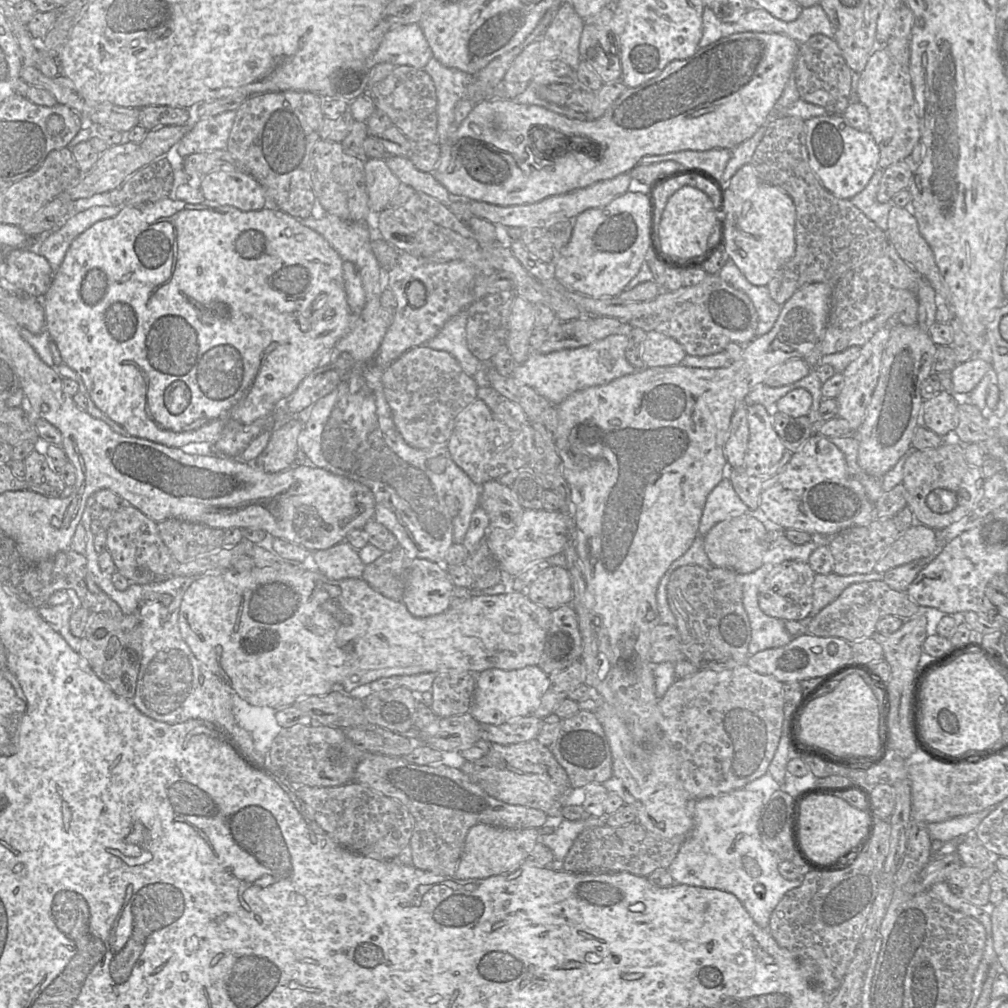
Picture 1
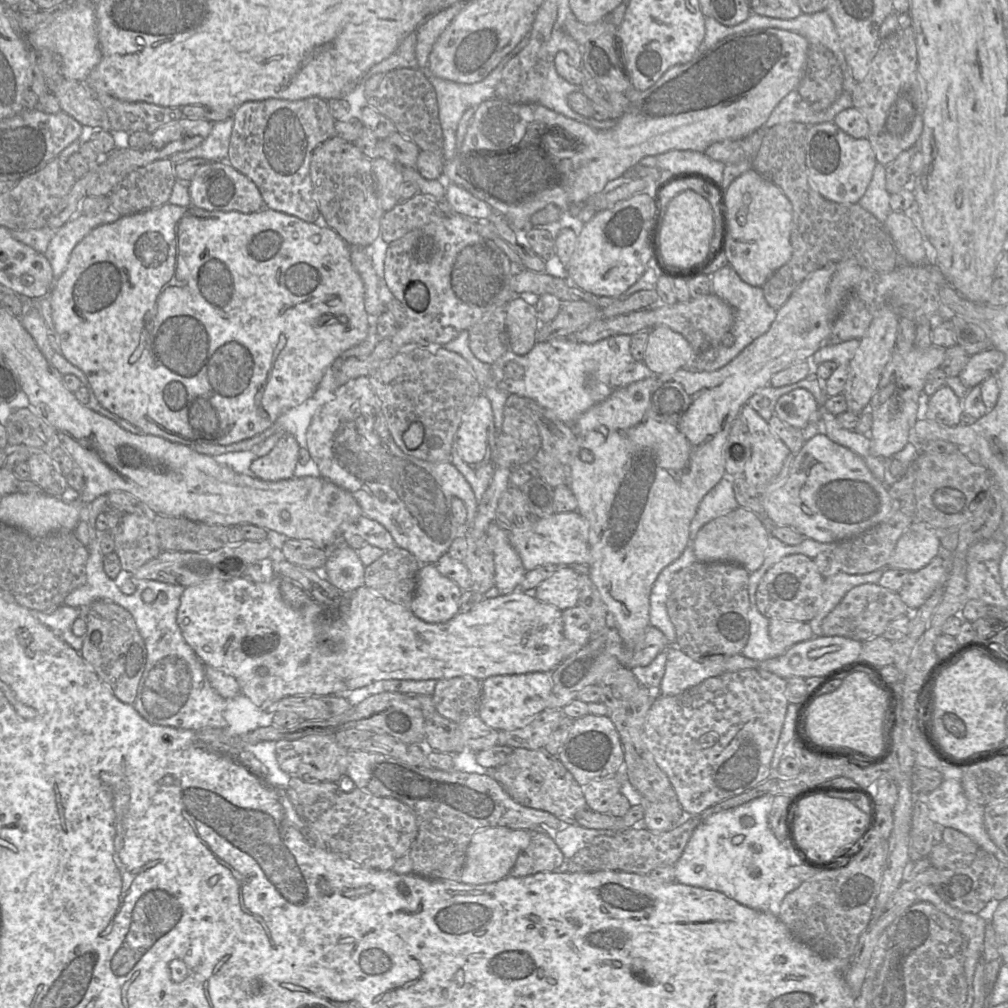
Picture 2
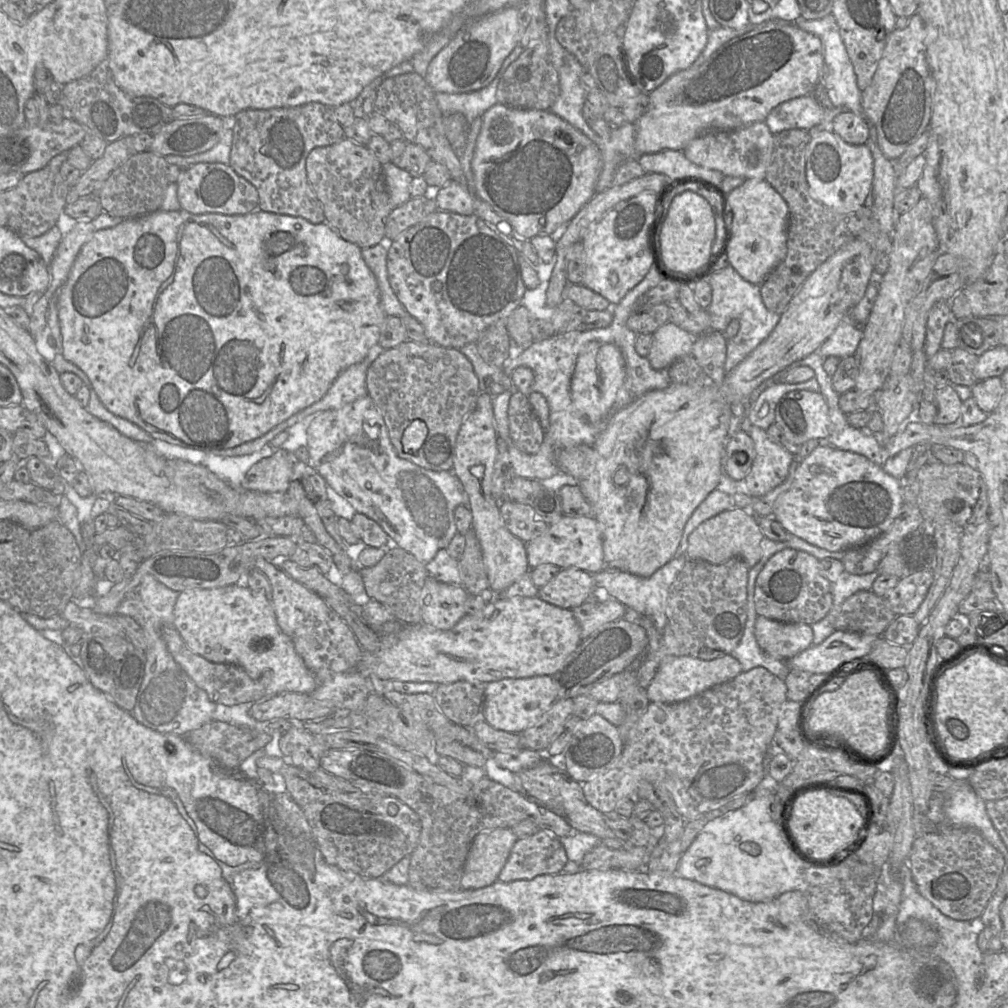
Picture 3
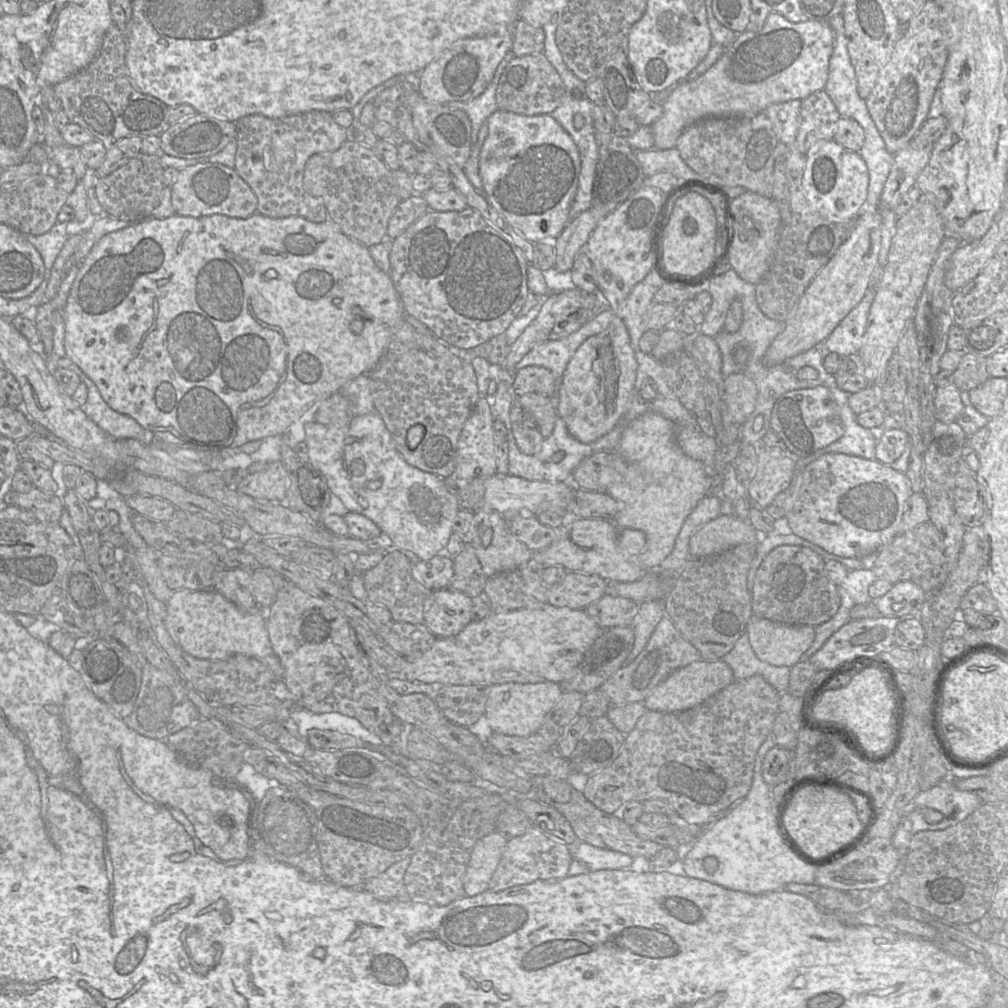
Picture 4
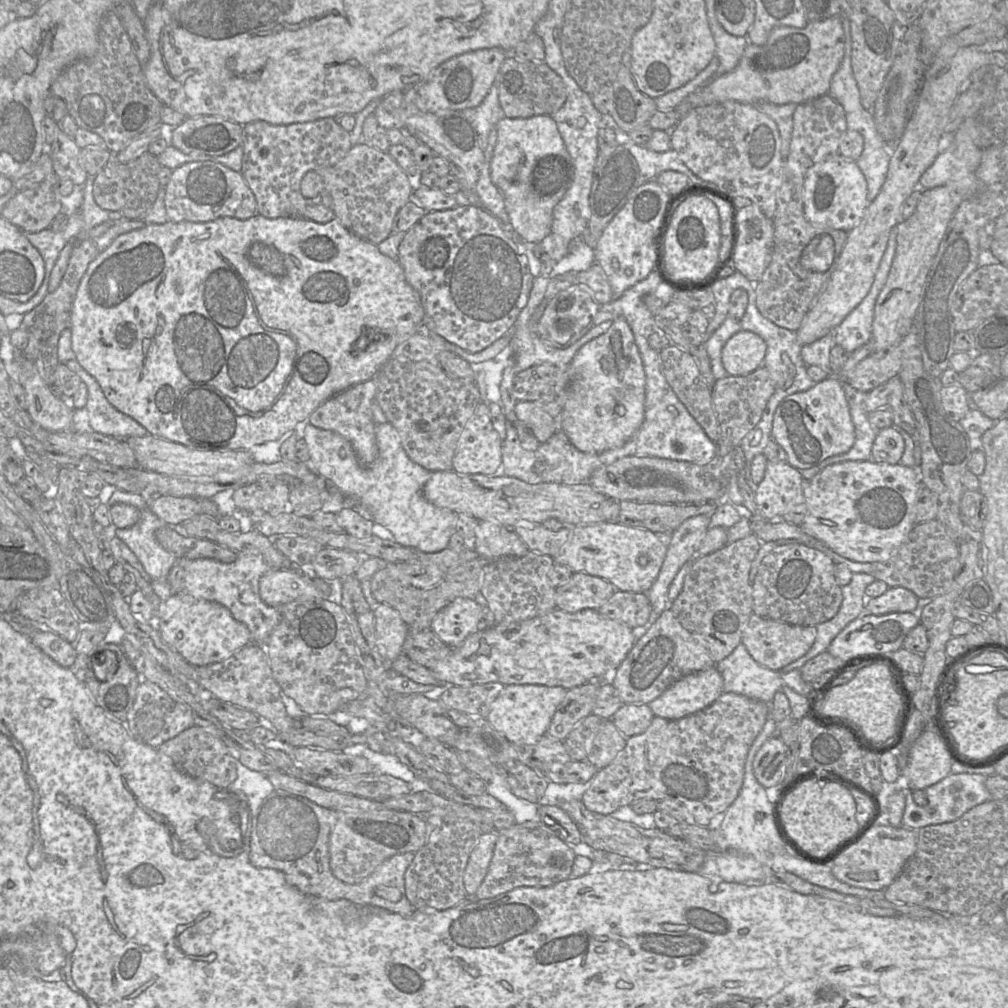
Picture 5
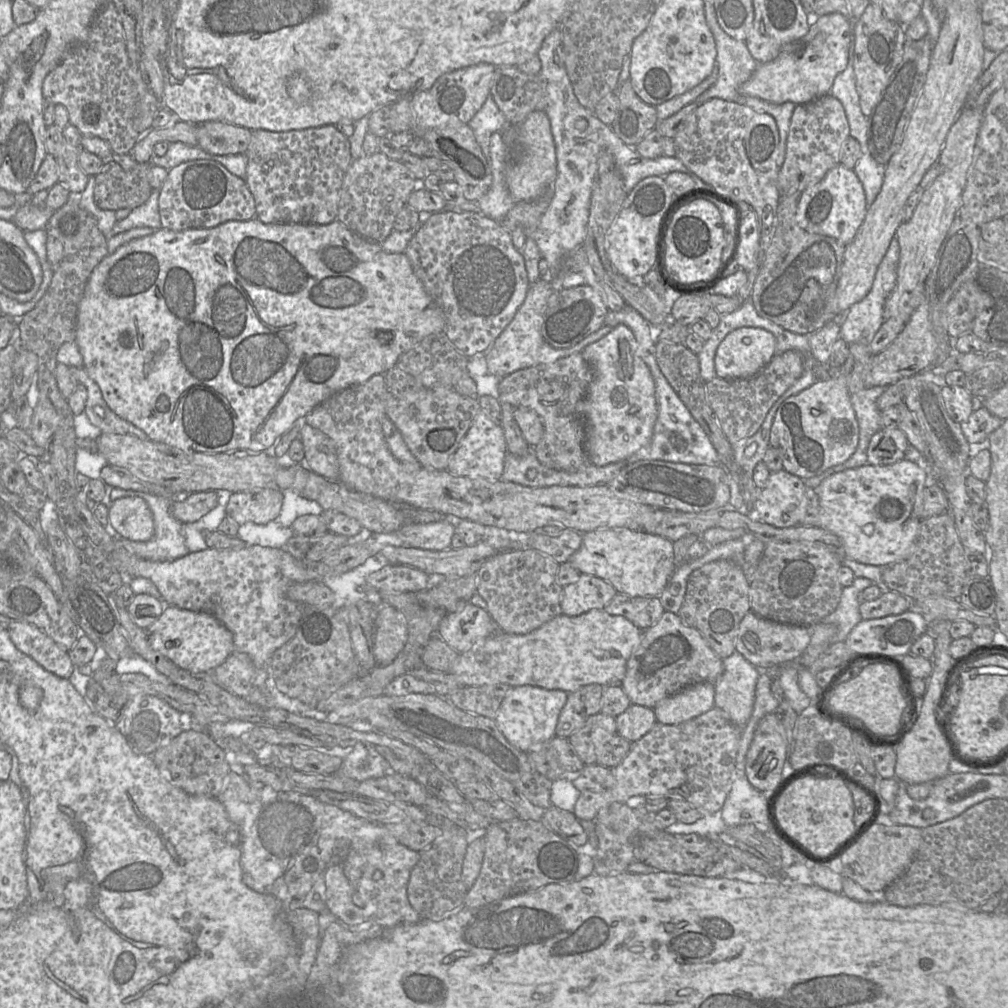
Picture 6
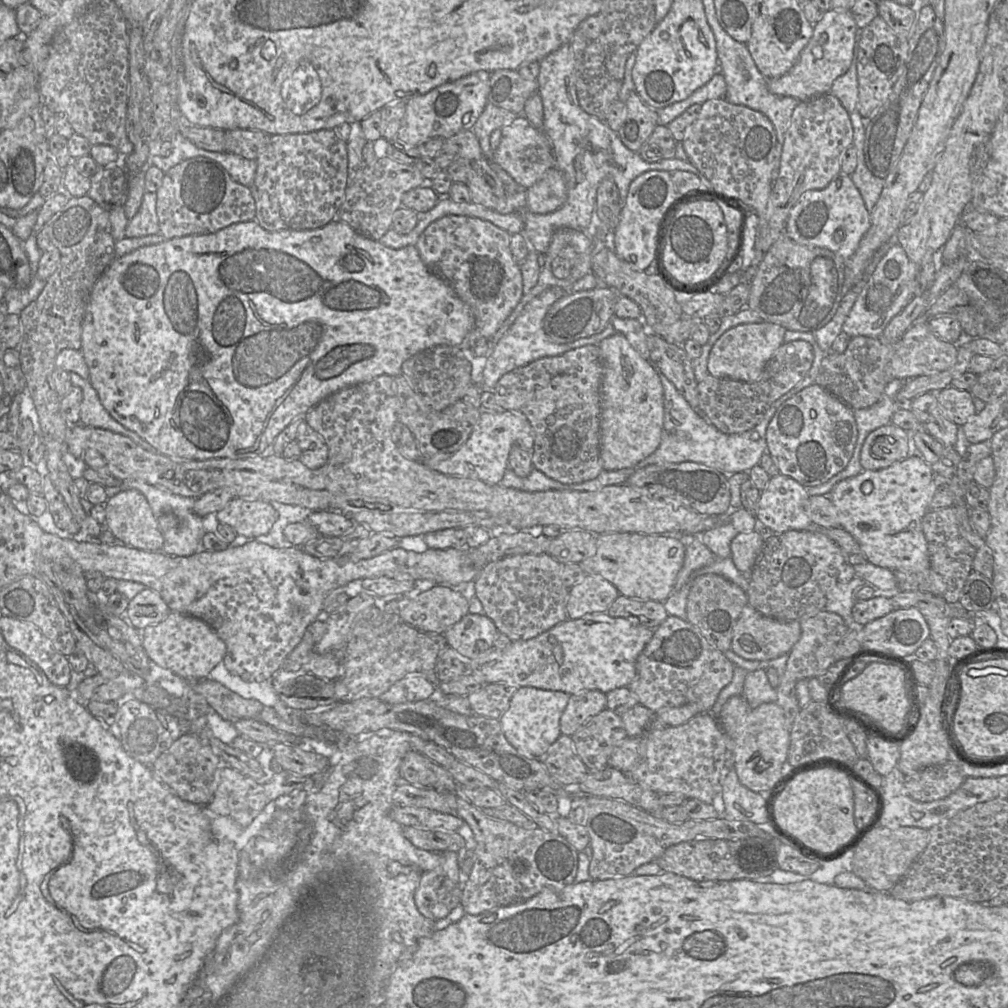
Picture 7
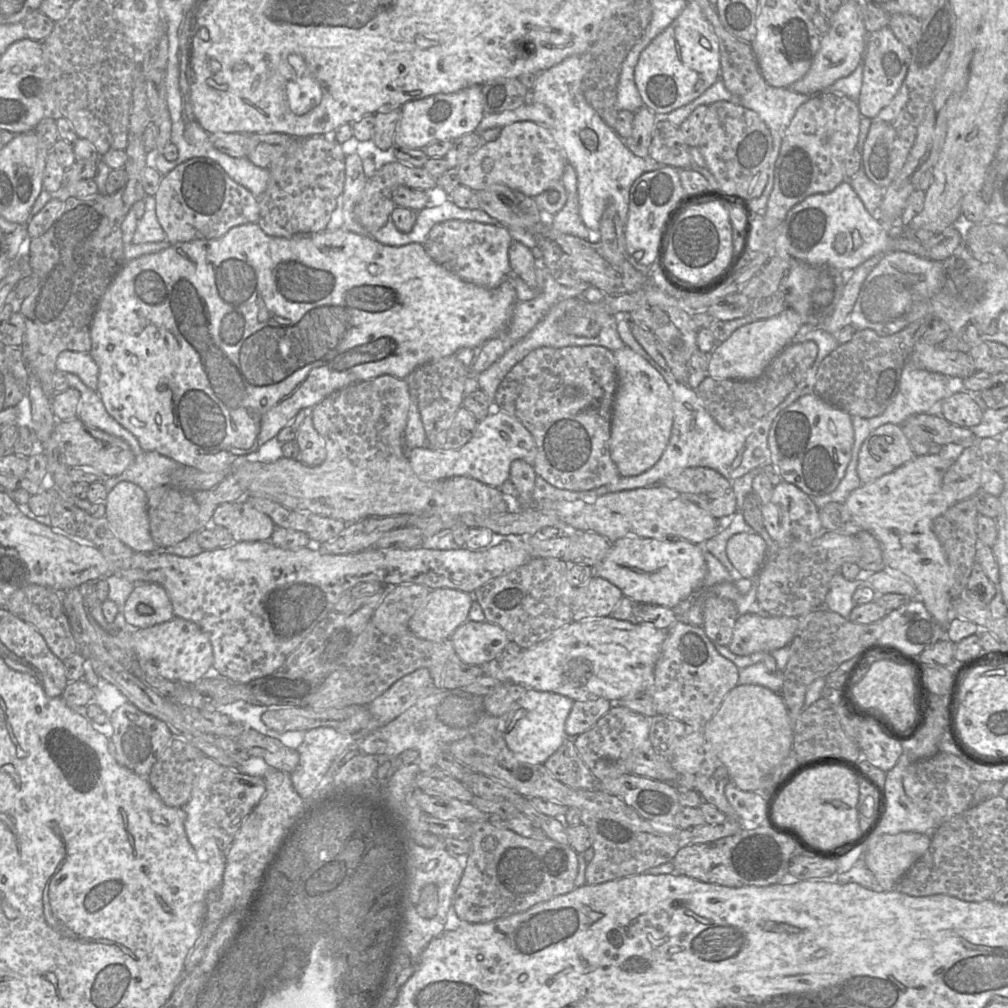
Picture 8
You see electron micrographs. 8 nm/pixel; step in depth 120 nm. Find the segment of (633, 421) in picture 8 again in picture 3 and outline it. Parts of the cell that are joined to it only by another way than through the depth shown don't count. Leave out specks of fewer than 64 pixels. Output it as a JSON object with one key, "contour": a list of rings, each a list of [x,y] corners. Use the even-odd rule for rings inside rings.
{"contour":[[[588,342],[577,357],[571,378],[571,399],[579,414],[589,423],[598,423],[604,419],[616,400],[625,375],[625,361],[616,345]]]}

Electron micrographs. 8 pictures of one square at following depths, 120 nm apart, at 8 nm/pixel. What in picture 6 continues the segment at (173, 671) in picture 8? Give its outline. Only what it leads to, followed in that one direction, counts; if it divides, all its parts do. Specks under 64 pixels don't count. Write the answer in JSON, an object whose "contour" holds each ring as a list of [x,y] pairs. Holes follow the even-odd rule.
{"contour":[[[165,605],[159,618],[145,630],[154,650],[178,667],[194,673],[214,669],[234,651],[232,633],[218,619],[206,612]]]}

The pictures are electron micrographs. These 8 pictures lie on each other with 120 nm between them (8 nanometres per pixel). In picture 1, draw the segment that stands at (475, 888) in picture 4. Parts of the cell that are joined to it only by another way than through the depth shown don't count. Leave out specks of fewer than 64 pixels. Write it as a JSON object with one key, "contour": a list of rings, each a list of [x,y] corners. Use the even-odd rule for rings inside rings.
{"contour":[[[476,824],[466,836],[464,850],[454,875],[457,879],[483,879],[519,866],[538,842],[538,828],[509,829]]]}

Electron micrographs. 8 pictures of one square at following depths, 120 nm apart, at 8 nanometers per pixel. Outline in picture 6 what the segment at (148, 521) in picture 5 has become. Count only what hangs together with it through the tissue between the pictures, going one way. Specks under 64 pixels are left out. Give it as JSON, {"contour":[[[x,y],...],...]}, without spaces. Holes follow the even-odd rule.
{"contour":[[[113,487],[110,493],[111,501],[125,496],[139,496],[146,501],[153,514],[155,533],[149,541],[132,541],[123,538],[118,533],[118,536],[121,539],[114,540],[115,547],[123,547],[140,558],[154,561],[171,561],[185,556],[190,552],[186,546],[185,537],[182,534],[183,523],[177,520],[171,512],[172,502],[174,499],[161,495],[145,493],[143,491],[125,490],[117,487]]]}

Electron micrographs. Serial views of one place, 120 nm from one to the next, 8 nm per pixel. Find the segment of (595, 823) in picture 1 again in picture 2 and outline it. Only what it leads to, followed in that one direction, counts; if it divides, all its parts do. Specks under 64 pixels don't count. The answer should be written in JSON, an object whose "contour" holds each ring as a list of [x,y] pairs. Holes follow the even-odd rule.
{"contour":[[[571,824],[558,830],[554,841],[566,859],[572,858],[586,843],[598,836],[614,836],[617,831],[611,829],[588,829]]]}

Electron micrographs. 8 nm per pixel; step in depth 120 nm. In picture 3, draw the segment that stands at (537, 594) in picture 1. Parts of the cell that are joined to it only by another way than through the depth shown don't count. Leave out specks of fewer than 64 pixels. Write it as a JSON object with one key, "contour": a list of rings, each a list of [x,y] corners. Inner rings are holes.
{"contour":[[[577,568],[561,569],[538,592],[541,600],[563,609],[578,607],[595,595],[600,593],[593,575]]]}

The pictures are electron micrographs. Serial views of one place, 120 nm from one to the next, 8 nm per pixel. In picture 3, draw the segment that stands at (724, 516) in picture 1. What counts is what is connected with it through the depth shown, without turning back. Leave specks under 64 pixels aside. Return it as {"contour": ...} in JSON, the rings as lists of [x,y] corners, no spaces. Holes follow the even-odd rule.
{"contour":[[[719,489],[713,490],[695,509],[685,524],[682,538],[675,557],[686,556],[688,537],[701,523],[732,508],[732,497],[728,492]]]}

